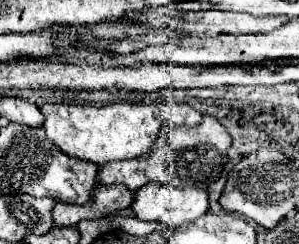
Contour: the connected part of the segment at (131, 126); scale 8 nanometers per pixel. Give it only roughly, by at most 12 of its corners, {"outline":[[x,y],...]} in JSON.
{"outline":[[44,104],[64,154],[98,166],[146,154],[190,104]]}

